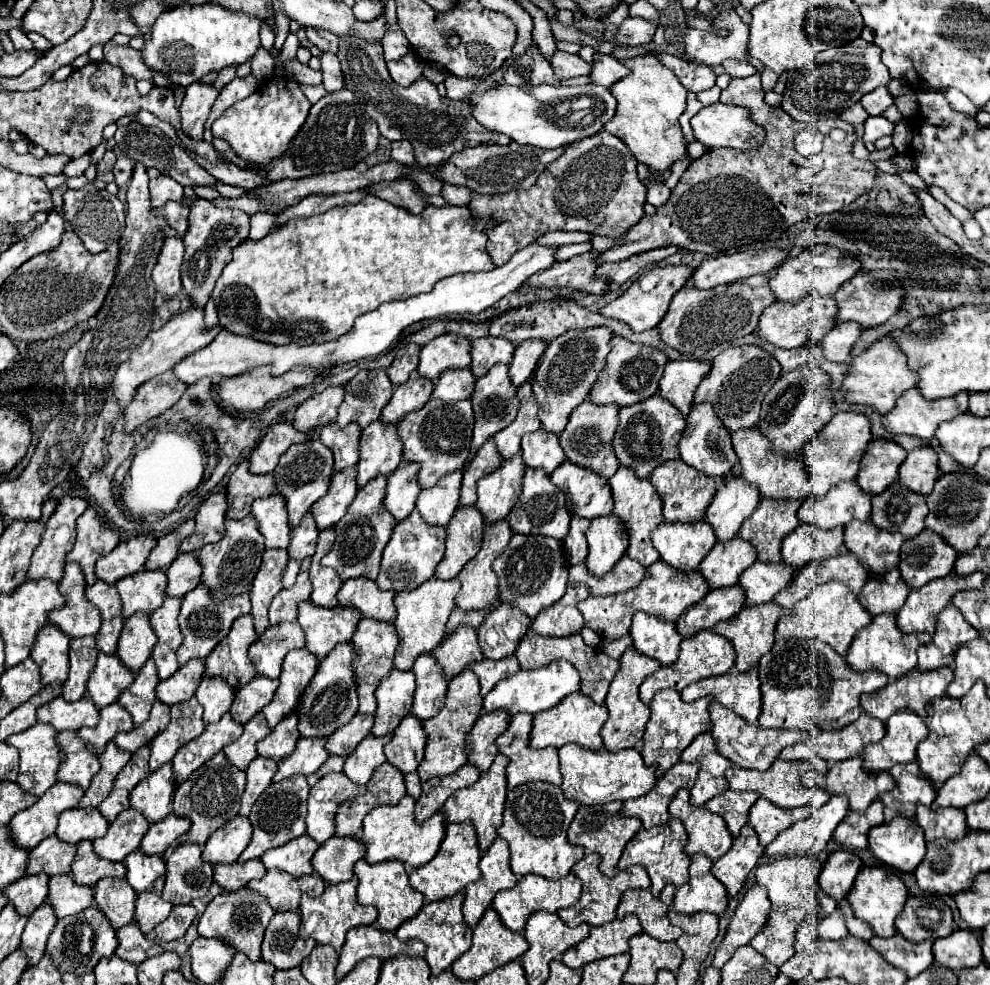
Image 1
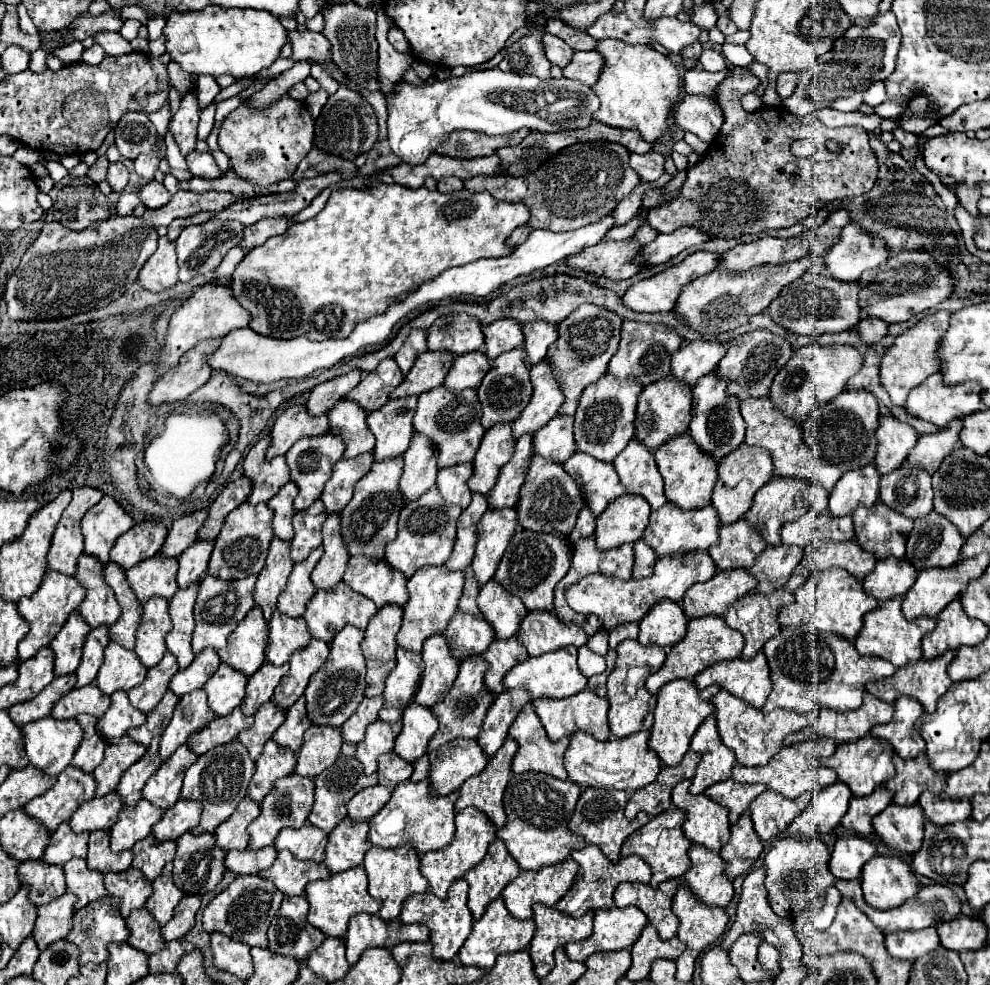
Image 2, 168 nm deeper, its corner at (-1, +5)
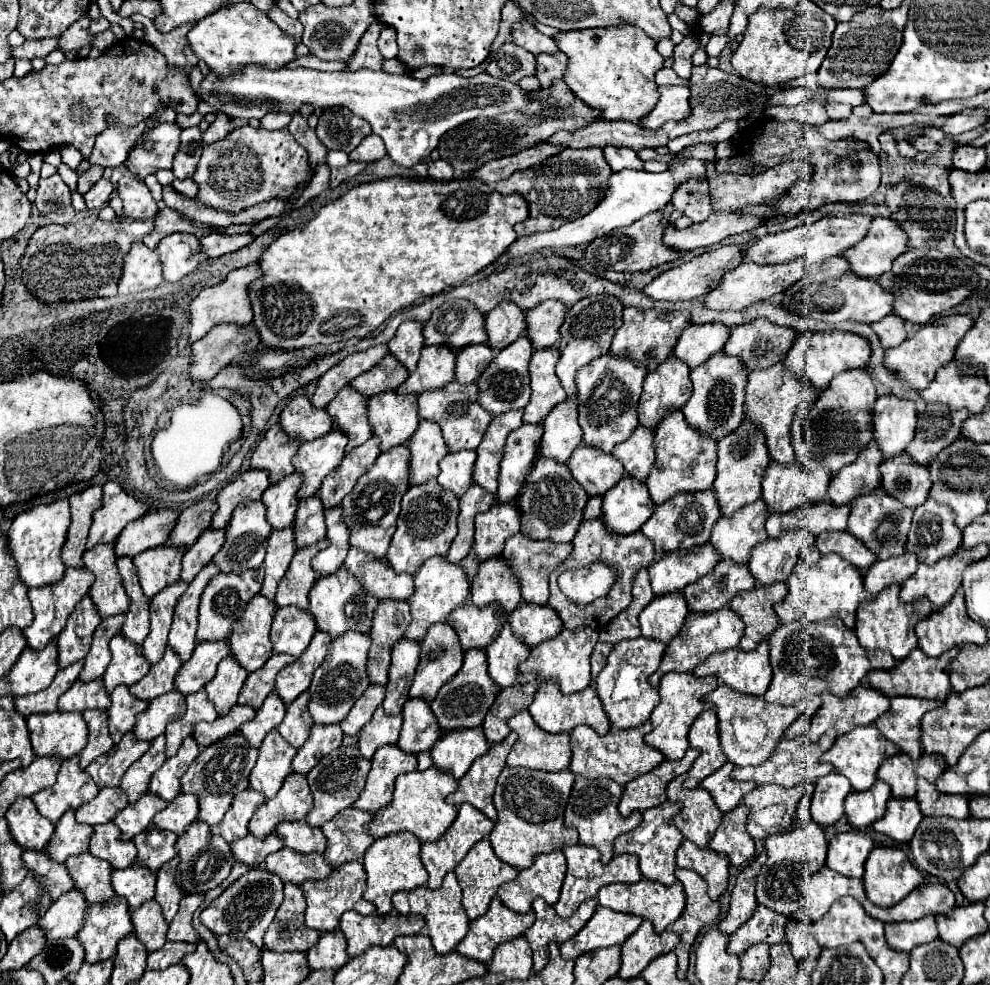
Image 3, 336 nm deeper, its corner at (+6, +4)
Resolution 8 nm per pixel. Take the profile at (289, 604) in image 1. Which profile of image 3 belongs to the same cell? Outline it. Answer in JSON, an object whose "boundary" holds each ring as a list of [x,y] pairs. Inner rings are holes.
{"boundary":[[[321,540],[313,546],[307,546],[307,548],[299,548],[297,554],[293,556],[285,576],[281,578],[279,582],[279,588],[277,588],[277,596],[275,596],[275,602],[277,606],[297,606],[299,610],[305,610],[307,608],[307,594],[317,578],[317,574],[313,572],[311,568],[311,558],[323,550],[327,546],[327,540]]]}

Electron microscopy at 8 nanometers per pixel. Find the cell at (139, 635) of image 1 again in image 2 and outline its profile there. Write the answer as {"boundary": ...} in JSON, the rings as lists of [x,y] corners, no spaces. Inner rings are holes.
{"boundary":[[[152,597],[144,603],[144,621],[136,633],[136,655],[146,667],[154,667],[164,657],[164,639],[172,631],[168,599]]]}

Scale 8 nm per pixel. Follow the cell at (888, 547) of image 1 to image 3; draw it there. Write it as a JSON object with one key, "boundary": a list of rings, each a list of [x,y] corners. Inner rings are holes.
{"boundary":[[[881,488],[867,494],[859,496],[851,502],[851,516],[849,516],[849,532],[859,538],[875,556],[877,560],[887,560],[891,556],[901,556],[905,552],[905,542],[907,542],[907,532],[911,526],[913,510],[897,502],[895,498],[887,496]]]}

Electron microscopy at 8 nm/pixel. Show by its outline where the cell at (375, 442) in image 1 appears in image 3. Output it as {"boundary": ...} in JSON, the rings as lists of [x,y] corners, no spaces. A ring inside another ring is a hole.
{"boundary":[[[381,392],[367,404],[373,436],[381,440],[381,452],[405,444],[419,426],[417,396],[401,396],[397,392]]]}

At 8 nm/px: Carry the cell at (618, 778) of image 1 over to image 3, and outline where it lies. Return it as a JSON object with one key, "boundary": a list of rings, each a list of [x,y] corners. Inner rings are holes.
{"boundary":[[[645,722],[637,728],[631,728],[631,730],[609,730],[605,736],[599,736],[589,726],[577,726],[571,732],[573,756],[571,756],[569,770],[583,778],[611,778],[617,784],[625,786],[633,778],[639,778],[641,774],[651,772],[665,760],[665,756],[659,750],[655,750],[643,742],[643,736],[647,732],[651,732],[649,722]]]}

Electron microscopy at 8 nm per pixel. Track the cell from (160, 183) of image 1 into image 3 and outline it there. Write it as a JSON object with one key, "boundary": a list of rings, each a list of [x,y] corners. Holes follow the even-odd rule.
{"boundary":[[[121,178],[117,186],[117,194],[123,200],[123,216],[125,218],[151,218],[159,212],[157,202],[153,200],[149,188],[143,180],[137,178]]]}

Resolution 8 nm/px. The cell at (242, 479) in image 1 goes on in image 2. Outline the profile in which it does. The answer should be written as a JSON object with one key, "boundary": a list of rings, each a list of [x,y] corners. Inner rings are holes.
{"boundary":[[[270,437],[260,439],[244,459],[244,475],[252,479],[254,489],[248,497],[250,503],[262,503],[272,499],[282,485],[290,481],[290,469],[284,457],[266,459],[266,449],[270,447]]]}

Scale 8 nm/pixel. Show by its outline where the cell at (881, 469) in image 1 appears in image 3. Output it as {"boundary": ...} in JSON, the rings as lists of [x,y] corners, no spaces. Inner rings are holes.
{"boundary":[[[893,394],[881,396],[873,408],[873,436],[883,458],[901,454],[915,438],[915,402],[901,400]]]}

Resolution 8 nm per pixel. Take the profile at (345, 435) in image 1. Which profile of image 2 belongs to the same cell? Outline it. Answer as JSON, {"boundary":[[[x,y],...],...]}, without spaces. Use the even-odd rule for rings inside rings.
{"boundary":[[[350,399],[338,401],[338,405],[330,409],[328,419],[330,419],[330,431],[334,435],[344,437],[346,441],[346,451],[344,451],[346,459],[358,457],[374,449],[374,435],[366,425],[366,411],[358,403]]]}

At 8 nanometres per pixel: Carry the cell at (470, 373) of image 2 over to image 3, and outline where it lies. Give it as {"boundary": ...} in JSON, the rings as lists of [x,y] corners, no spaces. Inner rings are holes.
{"boundary":[[[487,344],[465,346],[457,352],[455,364],[455,380],[459,384],[471,384],[479,378],[479,374],[487,368],[493,358],[493,350]]]}

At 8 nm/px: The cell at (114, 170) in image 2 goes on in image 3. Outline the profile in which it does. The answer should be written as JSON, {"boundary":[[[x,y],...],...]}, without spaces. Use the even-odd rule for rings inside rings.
{"boundary":[[[99,178],[99,182],[95,182],[95,186],[85,194],[87,208],[89,208],[89,210],[95,210],[95,208],[107,206],[107,204],[109,204],[109,198],[111,198],[111,192],[113,192],[111,180]]]}

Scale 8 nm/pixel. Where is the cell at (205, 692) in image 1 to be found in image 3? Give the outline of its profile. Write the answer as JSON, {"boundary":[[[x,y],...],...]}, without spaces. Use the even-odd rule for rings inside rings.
{"boundary":[[[225,658],[219,662],[215,678],[205,684],[205,692],[219,716],[225,716],[237,704],[237,696],[247,674],[249,672],[241,668],[233,658]]]}

